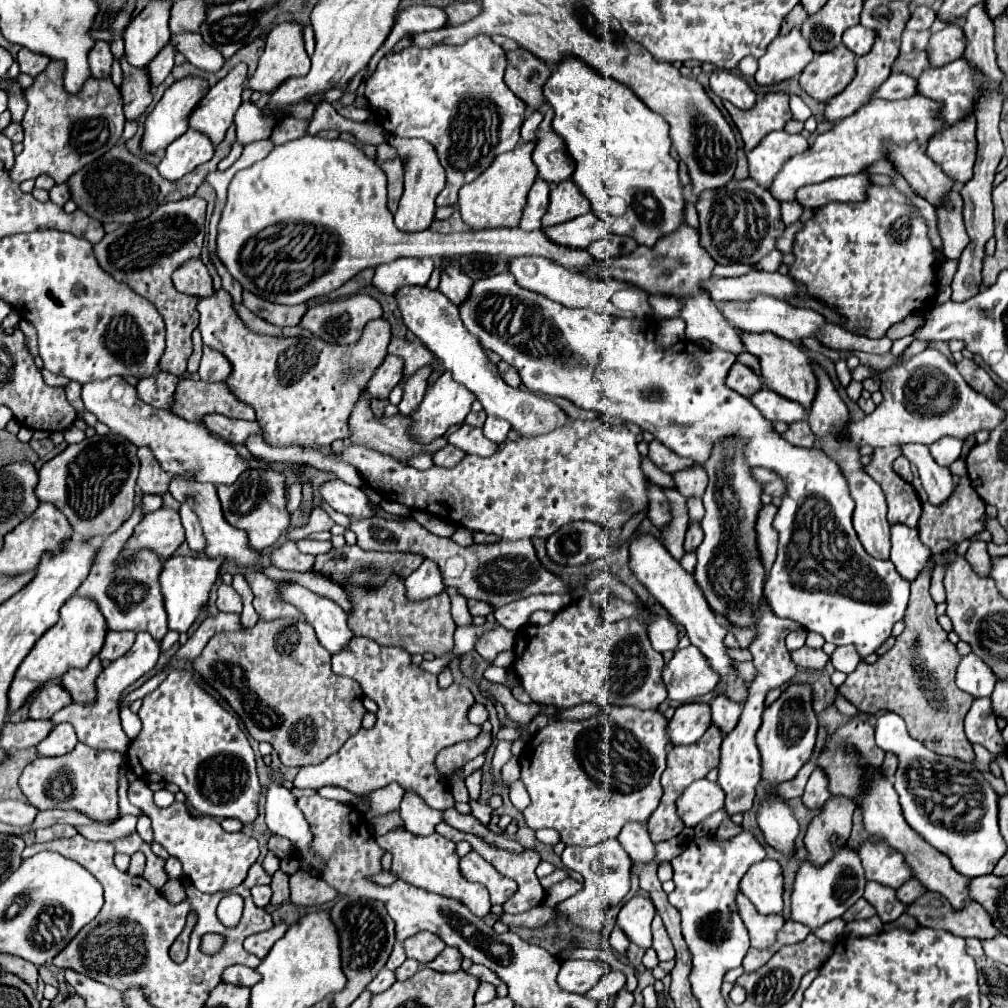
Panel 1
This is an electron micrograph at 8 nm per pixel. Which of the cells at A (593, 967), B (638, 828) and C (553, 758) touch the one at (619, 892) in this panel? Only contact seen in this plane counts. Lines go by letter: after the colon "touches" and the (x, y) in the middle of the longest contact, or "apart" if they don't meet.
A: apart
B: touches (624, 849)
C: touches (591, 845)

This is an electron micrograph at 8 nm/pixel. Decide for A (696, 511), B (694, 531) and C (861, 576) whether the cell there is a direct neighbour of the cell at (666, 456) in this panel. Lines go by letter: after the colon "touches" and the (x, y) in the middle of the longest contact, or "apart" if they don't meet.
A: apart
B: apart
C: touches (674, 452)

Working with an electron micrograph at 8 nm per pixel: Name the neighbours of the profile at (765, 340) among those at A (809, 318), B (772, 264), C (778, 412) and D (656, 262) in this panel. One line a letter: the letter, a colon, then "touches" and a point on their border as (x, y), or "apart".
A: touches (768, 331)
B: apart
C: touches (786, 397)
D: touches (740, 340)

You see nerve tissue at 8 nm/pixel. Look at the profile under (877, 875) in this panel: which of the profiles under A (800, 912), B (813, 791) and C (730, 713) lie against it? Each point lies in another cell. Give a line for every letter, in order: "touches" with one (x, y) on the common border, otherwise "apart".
A: touches (861, 865)
B: apart
C: apart

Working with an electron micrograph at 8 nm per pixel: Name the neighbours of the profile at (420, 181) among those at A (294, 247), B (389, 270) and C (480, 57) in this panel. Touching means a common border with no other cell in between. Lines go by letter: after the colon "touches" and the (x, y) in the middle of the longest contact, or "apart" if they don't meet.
A: touches (402, 229)
B: apart
C: touches (437, 157)

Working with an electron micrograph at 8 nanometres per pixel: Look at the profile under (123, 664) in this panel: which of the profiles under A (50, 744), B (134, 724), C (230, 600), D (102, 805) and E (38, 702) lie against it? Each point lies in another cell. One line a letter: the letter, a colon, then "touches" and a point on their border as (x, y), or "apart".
A: touches (72, 728)
B: touches (121, 725)
C: apart
D: touches (98, 749)
E: touches (61, 709)

